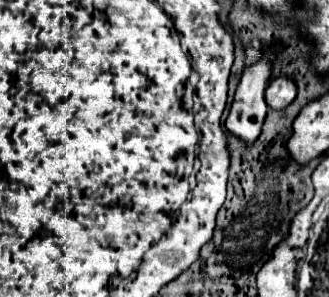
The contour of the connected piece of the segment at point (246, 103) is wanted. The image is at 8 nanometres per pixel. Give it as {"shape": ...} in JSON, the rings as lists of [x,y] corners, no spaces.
{"shape":[[[262,59],[260,63],[244,69],[230,115],[226,119],[226,129],[242,143],[254,143],[262,133],[262,125],[268,111],[264,101],[268,79],[270,59]]]}

